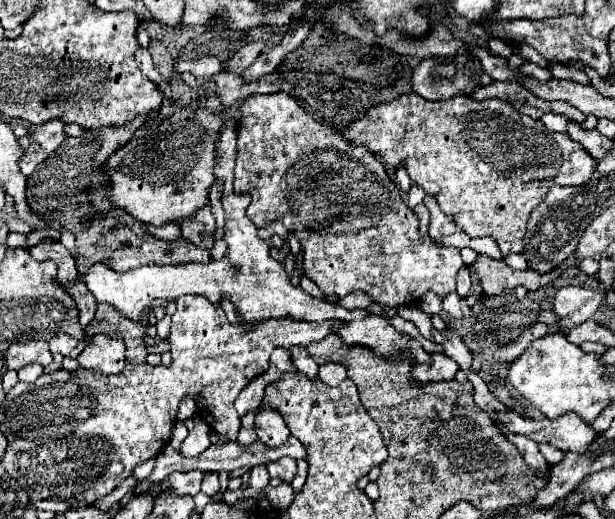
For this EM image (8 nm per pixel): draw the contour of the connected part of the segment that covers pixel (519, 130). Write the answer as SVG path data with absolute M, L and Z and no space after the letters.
M403 94L397 96L395 100L387 102L387 104L379 104L375 108L369 108L365 112L365 116L361 120L357 120L357 128L347 128L347 140L351 140L357 146L367 146L375 156L381 156L383 164L393 164L397 166L399 160L407 162L407 172L411 176L411 180L415 184L419 184L427 194L437 194L437 200L441 204L441 210L445 214L455 216L455 222L469 234L469 236L491 236L499 248L503 258L509 254L523 254L523 236L525 236L525 226L527 226L527 218L531 216L531 210L535 210L535 206L539 206L539 202L547 196L547 192L551 190L551 186L579 186L579 184L587 184L591 180L591 174L597 168L597 160L591 158L591 154L575 140L571 140L567 134L557 134L557 132L549 132L545 128L545 124L541 120L533 120L525 114L519 114L509 102L505 100L483 100L477 102L469 96L455 96L453 100L443 100L443 102L429 102L419 98L417 94Z

